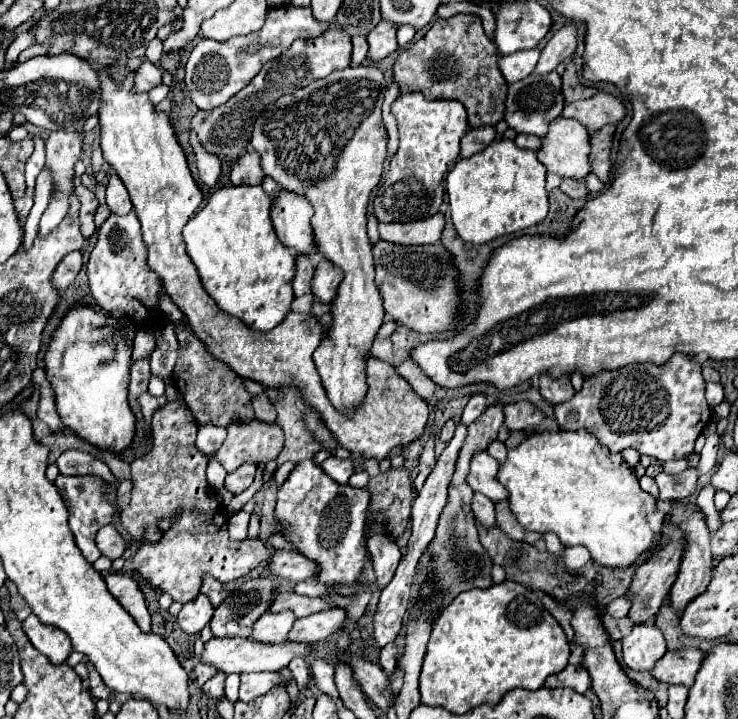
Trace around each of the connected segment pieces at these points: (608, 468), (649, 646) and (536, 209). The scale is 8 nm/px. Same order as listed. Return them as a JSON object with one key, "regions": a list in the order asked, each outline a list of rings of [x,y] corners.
{"regions":[[[[545,430],[541,434],[533,432],[515,450],[509,450],[507,462],[501,464],[501,468],[499,462],[489,454],[477,452],[471,460],[467,482],[475,492],[485,494],[493,502],[507,500],[507,490],[509,490],[509,506],[525,530],[539,532],[539,534],[555,532],[563,542],[563,546],[567,548],[585,546],[591,552],[591,560],[607,568],[619,568],[619,570],[629,568],[633,562],[639,560],[639,556],[655,550],[661,540],[665,514],[657,510],[657,498],[653,498],[651,494],[639,488],[633,468],[627,466],[621,454],[611,454],[605,446],[599,444],[595,436],[591,436],[585,430],[579,432]]],[[[651,622],[633,626],[631,634],[623,638],[623,662],[631,670],[651,670],[665,652],[665,638]]],[[[507,138],[493,140],[483,152],[471,158],[461,158],[445,176],[451,220],[457,234],[467,242],[483,244],[539,224],[549,210],[545,172],[533,150],[517,148]]]]}

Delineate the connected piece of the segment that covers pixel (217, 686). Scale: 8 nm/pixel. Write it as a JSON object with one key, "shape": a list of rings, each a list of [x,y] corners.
{"shape":[[[219,672],[219,674],[213,676],[209,682],[205,682],[205,686],[203,686],[205,696],[209,696],[209,698],[213,698],[213,700],[221,700],[221,698],[225,696],[225,694],[223,694],[223,682],[225,682],[225,676],[227,676],[227,674]]]}

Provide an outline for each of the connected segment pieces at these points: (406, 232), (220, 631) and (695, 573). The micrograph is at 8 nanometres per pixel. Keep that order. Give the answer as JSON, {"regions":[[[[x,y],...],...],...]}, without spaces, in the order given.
{"regions":[[[[441,212],[427,220],[417,220],[417,222],[389,222],[383,224],[379,222],[379,234],[381,240],[395,242],[395,244],[405,244],[405,246],[419,246],[419,244],[435,244],[441,238],[445,226],[445,218]]],[[[253,578],[243,584],[243,588],[231,592],[231,596],[215,608],[209,622],[213,636],[239,636],[249,638],[253,622],[269,608],[275,598],[275,586],[271,578]]],[[[671,500],[669,516],[671,516],[669,522],[673,526],[681,528],[683,534],[685,534],[683,540],[687,540],[687,548],[683,548],[683,560],[681,560],[681,566],[679,566],[679,574],[677,574],[677,580],[675,580],[675,584],[671,588],[671,594],[669,594],[671,606],[677,610],[677,614],[681,614],[685,610],[685,606],[687,606],[687,600],[693,600],[695,596],[699,596],[707,588],[707,584],[711,580],[711,568],[713,568],[711,550],[709,550],[711,534],[709,534],[707,522],[705,522],[705,514],[697,506]]]]}

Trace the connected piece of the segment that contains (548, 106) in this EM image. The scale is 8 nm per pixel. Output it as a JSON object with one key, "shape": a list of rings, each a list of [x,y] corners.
{"shape":[[[557,72],[549,74],[531,74],[519,82],[509,84],[507,100],[505,100],[505,122],[509,128],[515,132],[525,132],[525,134],[535,134],[535,136],[545,136],[547,126],[551,120],[555,120],[565,106],[563,94],[561,94],[561,76]]]}

